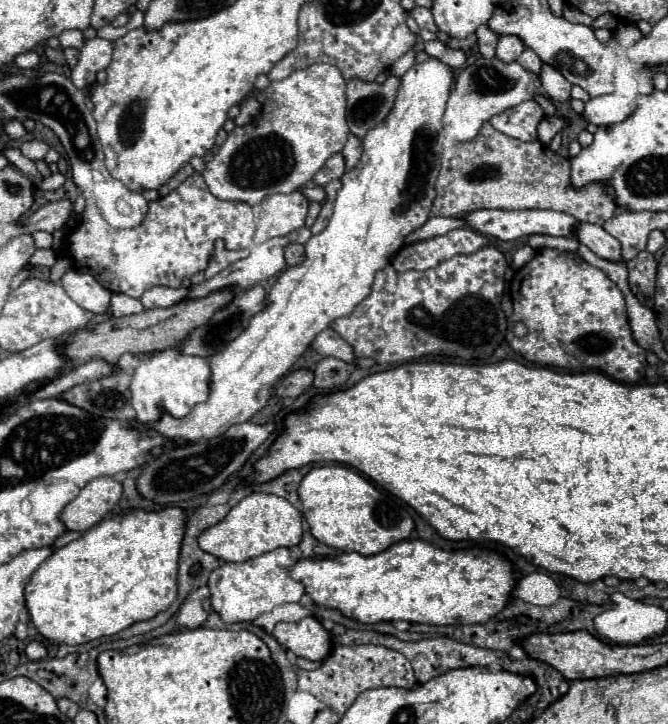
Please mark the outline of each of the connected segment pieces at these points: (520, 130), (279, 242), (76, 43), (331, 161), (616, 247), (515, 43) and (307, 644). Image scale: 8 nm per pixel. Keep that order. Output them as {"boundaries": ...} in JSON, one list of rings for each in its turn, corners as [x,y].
{"boundaries":[[[[528,100],[516,108],[510,108],[510,110],[504,110],[502,114],[492,116],[490,124],[498,132],[510,138],[516,138],[522,142],[536,142],[536,128],[540,120],[544,120],[544,110],[540,108],[538,102]]],[[[298,228],[298,230],[290,232],[290,234],[284,236],[284,238],[272,238],[272,240],[266,240],[266,242],[254,246],[248,258],[242,258],[242,260],[230,264],[226,270],[222,270],[220,274],[216,274],[216,276],[210,278],[210,280],[204,280],[202,284],[192,286],[192,288],[190,288],[190,298],[202,298],[202,296],[206,296],[206,294],[210,294],[210,292],[214,292],[214,290],[226,288],[226,286],[234,286],[234,288],[238,288],[238,290],[246,290],[246,288],[250,288],[250,286],[254,286],[254,284],[264,282],[264,280],[270,278],[270,276],[276,276],[278,272],[282,272],[282,270],[286,268],[284,248],[286,248],[290,242],[306,244],[310,236],[312,236],[312,234],[310,234],[308,228]]],[[[66,30],[66,32],[62,32],[60,34],[60,44],[62,44],[62,48],[68,48],[68,46],[72,46],[72,48],[82,48],[82,44],[84,44],[84,36],[82,36],[82,32],[80,30]]],[[[338,152],[338,154],[332,154],[332,156],[326,160],[326,164],[320,168],[320,172],[316,172],[316,176],[314,176],[312,180],[314,180],[318,186],[324,186],[324,184],[328,184],[330,180],[340,178],[340,176],[344,174],[344,170],[346,170],[344,156]]],[[[576,224],[576,238],[580,244],[588,246],[594,254],[600,258],[618,262],[620,260],[620,242],[610,236],[602,226],[598,224]]],[[[502,36],[498,40],[496,56],[504,62],[514,62],[524,52],[524,42],[518,36]]],[[[306,616],[300,622],[278,622],[272,634],[286,650],[306,660],[324,660],[332,650],[330,632],[314,616]]]]}

